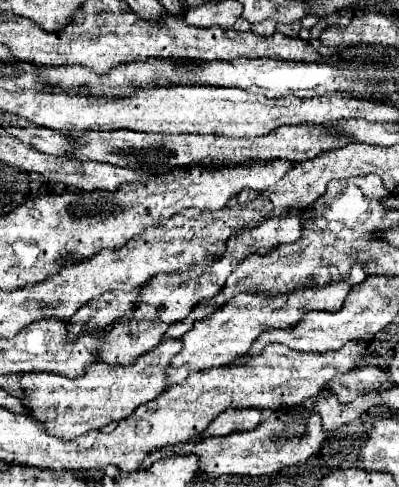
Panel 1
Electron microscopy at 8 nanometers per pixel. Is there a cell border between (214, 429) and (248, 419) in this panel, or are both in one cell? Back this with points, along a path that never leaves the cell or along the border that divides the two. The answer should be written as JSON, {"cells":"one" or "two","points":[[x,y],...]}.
{"cells":"one","points":[[231,417]]}

